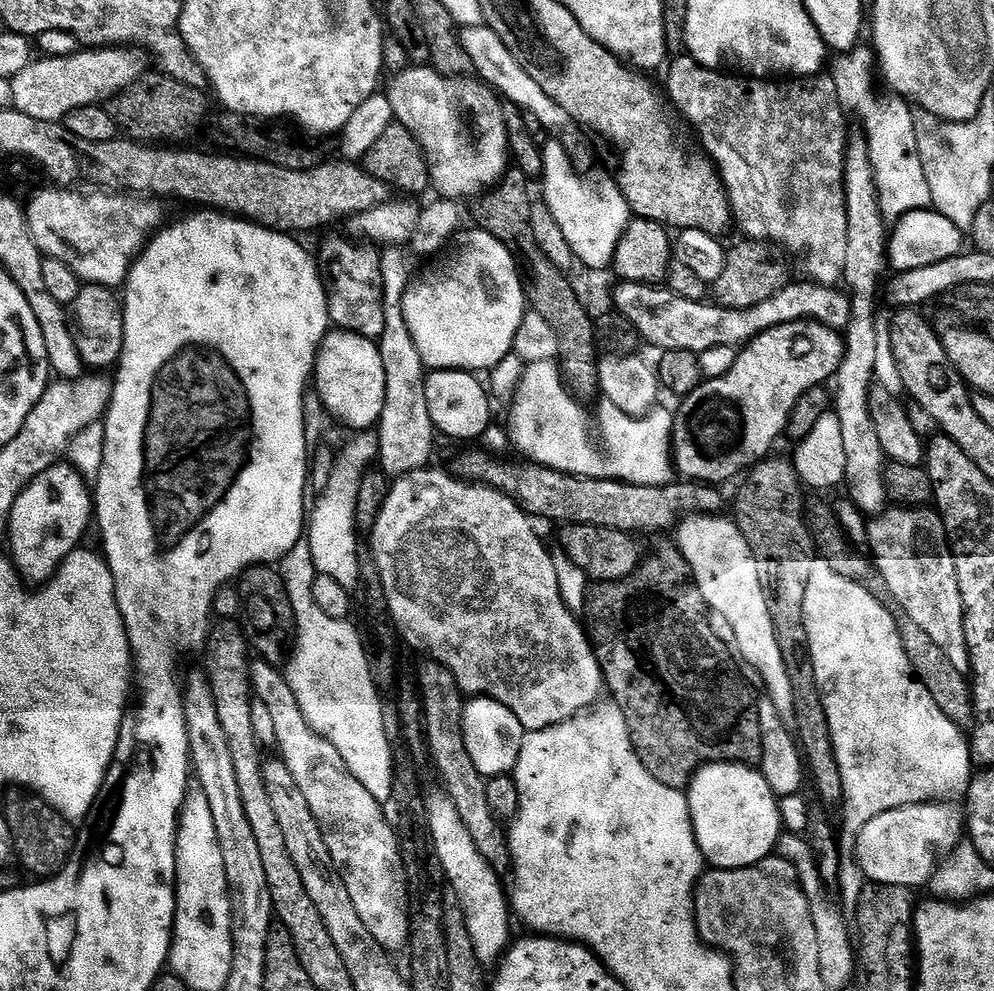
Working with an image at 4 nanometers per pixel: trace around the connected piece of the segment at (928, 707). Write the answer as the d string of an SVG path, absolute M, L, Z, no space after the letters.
M817 558L814 562L814 571L810 574L810 586L806 586L806 606L804 607L804 625L808 635L808 655L814 666L814 678L816 679L816 689L820 691L820 697L826 710L826 718L830 726L832 735L832 749L838 762L838 770L842 774L842 786L844 787L844 799L842 809L844 808L844 828L851 834L859 834L866 826L866 822L873 820L878 814L889 812L895 808L905 808L911 804L927 804L929 802L940 802L951 792L956 792L969 783L970 777L974 772L974 761L969 741L965 733L958 725L948 718L930 698L926 686L912 670L910 658L906 656L904 643L900 637L900 625L897 617L891 616L884 609L885 601L874 593L863 588L858 582L851 580L837 572L835 567L827 559Z

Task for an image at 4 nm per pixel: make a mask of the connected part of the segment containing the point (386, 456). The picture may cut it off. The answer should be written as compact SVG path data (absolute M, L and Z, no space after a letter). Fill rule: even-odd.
M388 246L383 249L380 257L386 330L382 330L378 341L378 368L382 373L382 407L378 412L378 435L383 445L378 453L378 464L392 478L403 478L410 472L427 469L432 447L438 439L438 433L432 427L430 406L426 402L426 365L418 354L418 346L414 346L410 326L406 326L404 317L404 295L410 283L410 275L408 276L408 264L400 251L399 247Z

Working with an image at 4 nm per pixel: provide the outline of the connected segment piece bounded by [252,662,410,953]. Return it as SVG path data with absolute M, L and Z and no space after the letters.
M253 663L252 686L255 695L274 718L275 747L280 747L279 755L306 794L306 802L310 802L311 813L322 830L333 869L346 886L352 908L364 923L365 932L381 949L403 953L409 947L410 916L406 911L405 893L400 893L400 884L392 869L402 860L397 829L388 822L376 798L364 784L355 780L334 744L320 737L307 724L285 680L285 673L279 667Z

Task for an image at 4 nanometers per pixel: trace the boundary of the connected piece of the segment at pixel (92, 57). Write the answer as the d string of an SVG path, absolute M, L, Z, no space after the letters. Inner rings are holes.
M88 46L80 51L84 52L76 52L73 56L56 56L53 60L37 59L28 64L26 70L10 81L11 107L35 120L55 124L79 107L103 105L111 96L119 97L149 71L149 57L144 55L138 58L141 49L136 46L132 56L130 46Z

